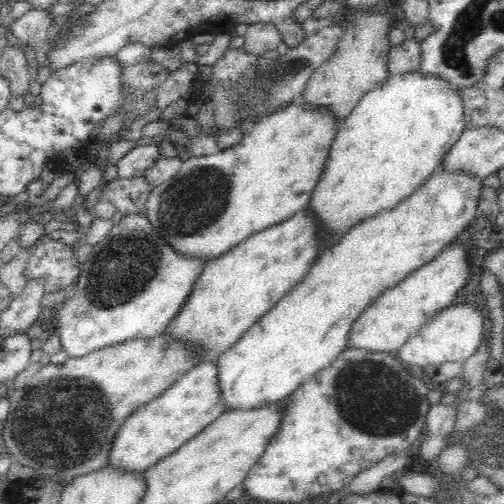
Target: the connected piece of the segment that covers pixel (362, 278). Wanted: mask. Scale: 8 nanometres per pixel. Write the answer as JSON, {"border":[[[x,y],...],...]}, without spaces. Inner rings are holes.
{"border":[[[438,170],[429,176],[429,179],[424,182],[423,186],[413,195],[408,196],[403,203],[400,203],[392,210],[381,212],[379,215],[373,216],[371,219],[363,220],[362,223],[352,227],[338,242],[335,242],[328,251],[324,251],[319,255],[316,263],[311,266],[310,271],[305,274],[302,281],[296,284],[287,295],[282,296],[282,299],[270,310],[264,314],[252,328],[240,338],[239,342],[228,351],[224,351],[222,355],[216,360],[216,383],[218,383],[218,391],[220,391],[221,400],[224,400],[225,412],[236,412],[236,410],[258,410],[270,404],[278,404],[286,400],[304,381],[307,381],[314,376],[319,370],[326,368],[336,357],[346,349],[346,340],[348,339],[349,331],[352,329],[354,322],[360,316],[360,313],[370,305],[384,290],[399,284],[408,274],[414,272],[424,264],[431,262],[434,257],[442,252],[444,247],[452,243],[452,238],[456,234],[460,234],[464,230],[464,226],[474,218],[476,215],[476,206],[480,198],[482,189],[482,179],[478,177],[471,177],[464,173],[458,172],[444,172]]]}

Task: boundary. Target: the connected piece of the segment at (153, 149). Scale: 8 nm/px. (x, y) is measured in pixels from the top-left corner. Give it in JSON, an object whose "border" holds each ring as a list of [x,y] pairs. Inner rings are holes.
{"border":[[[153,141],[137,143],[115,164],[117,176],[122,178],[143,176],[146,168],[150,168],[160,155],[158,145]]]}

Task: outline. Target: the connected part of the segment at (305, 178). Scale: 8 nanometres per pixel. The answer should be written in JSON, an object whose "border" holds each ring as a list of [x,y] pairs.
{"border":[[[294,100],[246,128],[242,140],[233,146],[217,154],[185,160],[176,176],[151,190],[142,213],[161,240],[172,246],[178,255],[210,262],[237,247],[250,235],[291,219],[307,206],[317,180],[324,172],[338,126],[324,107],[312,109]]]}

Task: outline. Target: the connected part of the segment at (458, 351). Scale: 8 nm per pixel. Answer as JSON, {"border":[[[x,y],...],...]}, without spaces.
{"border":[[[472,304],[450,305],[437,312],[428,323],[424,324],[417,334],[396,351],[395,356],[408,368],[416,373],[422,372],[427,366],[444,364],[444,362],[464,361],[476,352],[483,340],[484,316]]]}

